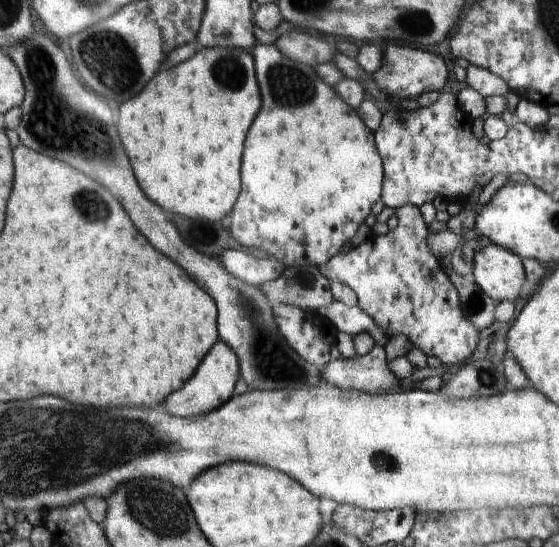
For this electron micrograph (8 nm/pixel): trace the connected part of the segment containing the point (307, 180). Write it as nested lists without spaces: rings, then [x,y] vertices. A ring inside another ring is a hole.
[[[274,44],[255,45],[251,53],[254,57],[258,81],[262,81],[262,97],[266,97],[266,109],[262,109],[262,117],[254,121],[254,129],[250,129],[250,141],[246,141],[246,161],[242,161],[242,189],[240,189],[238,205],[234,205],[234,213],[230,212],[230,233],[240,245],[264,250],[270,258],[276,258],[286,268],[300,266],[319,268],[342,251],[344,243],[348,243],[356,235],[358,227],[370,215],[372,205],[380,199],[380,191],[383,188],[383,161],[380,161],[381,155],[378,155],[377,145],[374,145],[374,133],[364,125],[364,121],[358,117],[353,106],[346,103],[333,86],[322,81],[313,66],[287,58]]]

